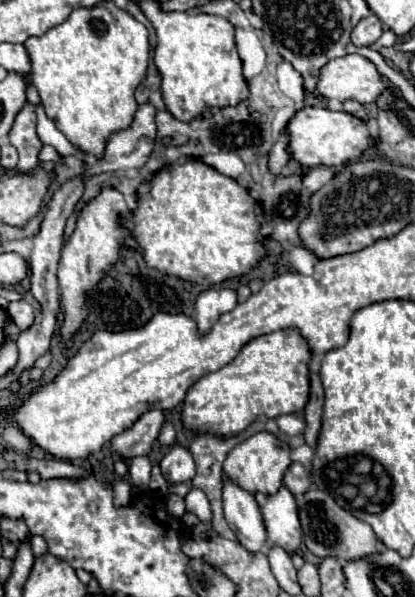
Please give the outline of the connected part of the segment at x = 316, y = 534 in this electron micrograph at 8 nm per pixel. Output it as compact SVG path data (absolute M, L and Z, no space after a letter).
M308 490L296 498L296 504L298 504L300 526L304 532L304 544L314 556L320 558L332 556L340 562L348 562L378 552L378 540L374 536L374 530L366 522L354 518L344 508L340 508L326 492Z

